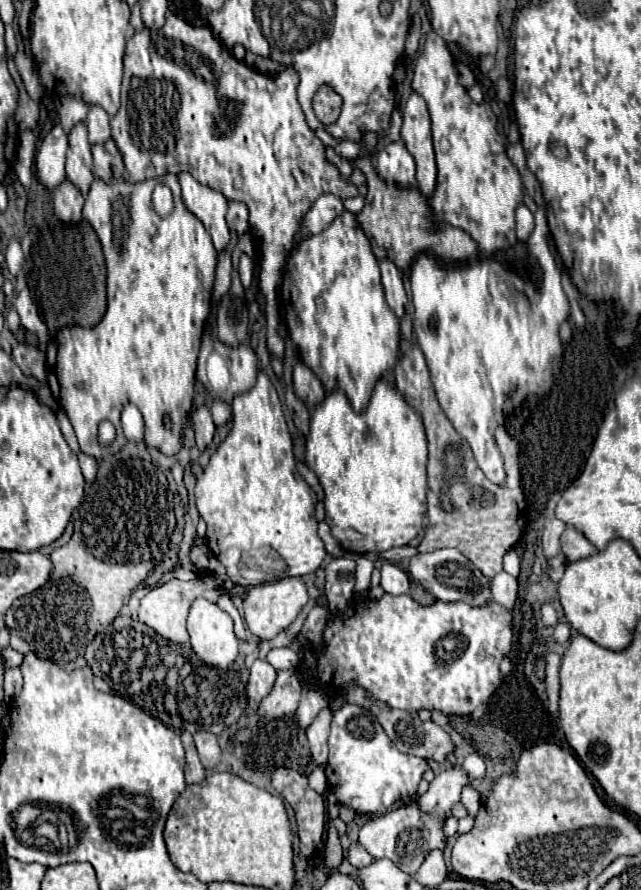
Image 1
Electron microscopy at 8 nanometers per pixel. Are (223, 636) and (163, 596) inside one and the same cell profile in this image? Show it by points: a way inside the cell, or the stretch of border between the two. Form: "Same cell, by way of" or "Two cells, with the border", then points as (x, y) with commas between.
Two cells, with the border (188, 644), (189, 637), (186, 629), (186, 619), (188, 618), (191, 604), (195, 598), (200, 596), (209, 597)

